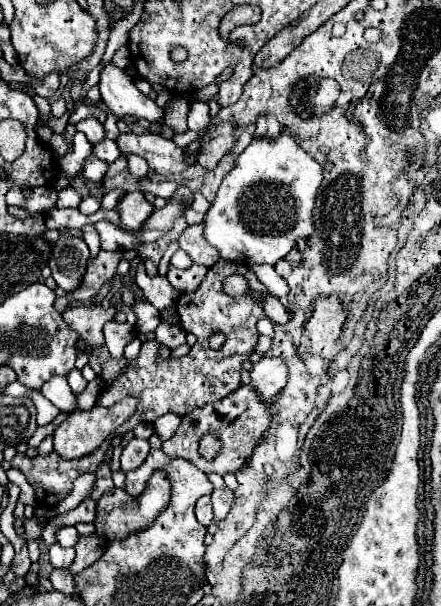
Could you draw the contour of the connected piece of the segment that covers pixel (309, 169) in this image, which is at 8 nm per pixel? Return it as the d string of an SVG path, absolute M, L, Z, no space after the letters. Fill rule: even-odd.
M289 129L277 137L255 137L253 143L237 157L233 171L223 179L213 205L205 215L205 239L221 253L221 259L239 265L275 265L291 249L315 233L315 199L323 181L323 167L299 147Z

